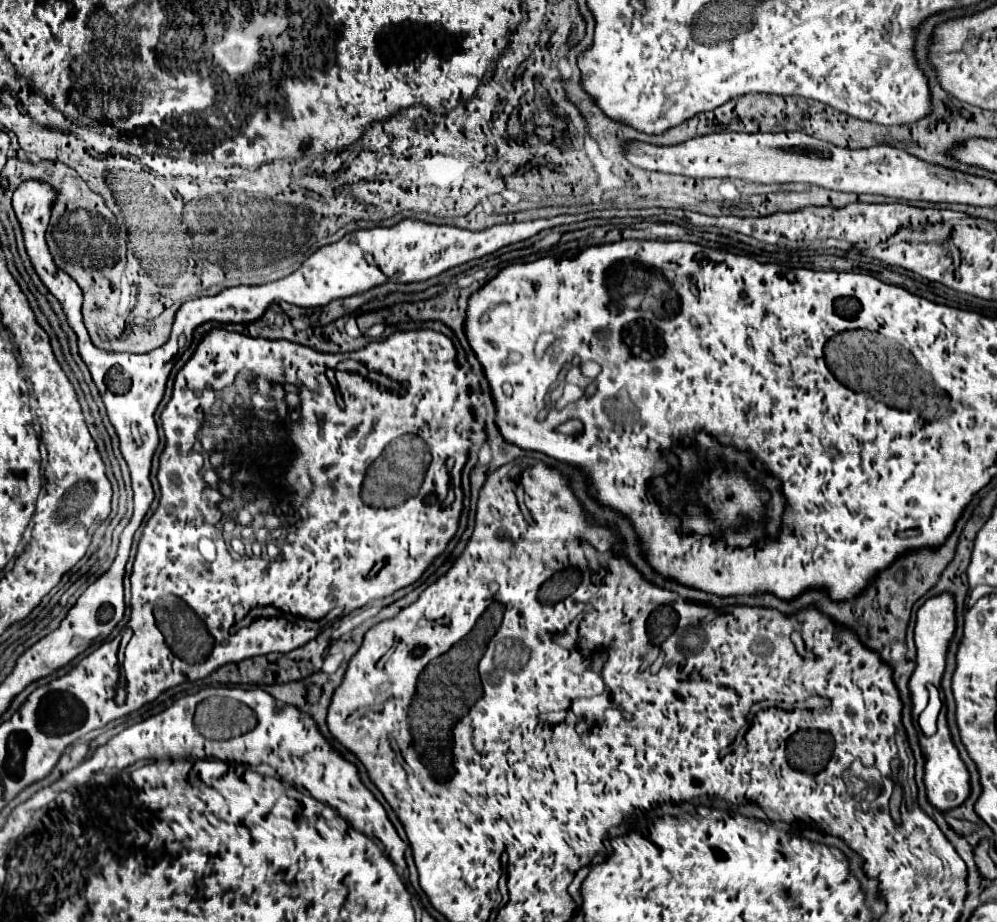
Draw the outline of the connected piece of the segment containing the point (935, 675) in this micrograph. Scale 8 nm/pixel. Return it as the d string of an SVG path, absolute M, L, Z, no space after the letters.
M941 592L937 596L931 596L917 612L917 624L915 624L915 646L917 646L917 668L909 680L911 696L913 696L913 720L917 720L919 712L929 702L929 690L927 684L941 686L941 678L947 664L947 650L949 642L955 636L955 598L951 592Z

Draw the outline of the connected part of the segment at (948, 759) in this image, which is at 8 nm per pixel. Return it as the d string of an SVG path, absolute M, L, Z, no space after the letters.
M941 712L939 720L937 720L937 732L933 736L925 736L921 732L919 740L921 740L921 748L923 748L923 756L925 756L925 786L927 786L929 802L933 806L937 806L939 810L951 810L951 808L961 806L971 794L969 772L951 740L951 732L945 722L945 712Z

